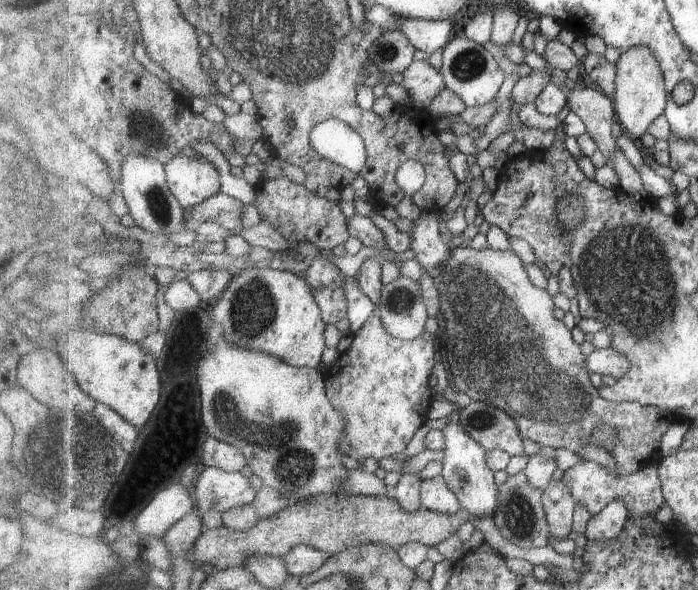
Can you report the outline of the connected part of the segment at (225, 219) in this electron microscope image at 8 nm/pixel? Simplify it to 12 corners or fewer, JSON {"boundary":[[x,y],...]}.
{"boundary":[[219,192],[191,210],[186,228],[213,221],[240,232],[244,205]]}

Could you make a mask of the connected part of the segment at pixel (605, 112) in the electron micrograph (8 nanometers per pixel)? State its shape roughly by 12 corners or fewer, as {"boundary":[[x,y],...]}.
{"boundary":[[595,88],[569,91],[571,112],[581,117],[613,165],[618,151],[614,100]]}

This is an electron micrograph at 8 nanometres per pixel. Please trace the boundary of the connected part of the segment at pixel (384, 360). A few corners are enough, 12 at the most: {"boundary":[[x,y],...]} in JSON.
{"boundary":[[377,308],[326,368],[358,462],[403,453],[425,424],[435,340]]}

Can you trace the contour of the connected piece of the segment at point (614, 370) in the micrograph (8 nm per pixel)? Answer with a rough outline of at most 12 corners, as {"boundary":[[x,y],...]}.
{"boundary":[[616,348],[595,349],[586,359],[591,373],[623,378],[632,367]]}

